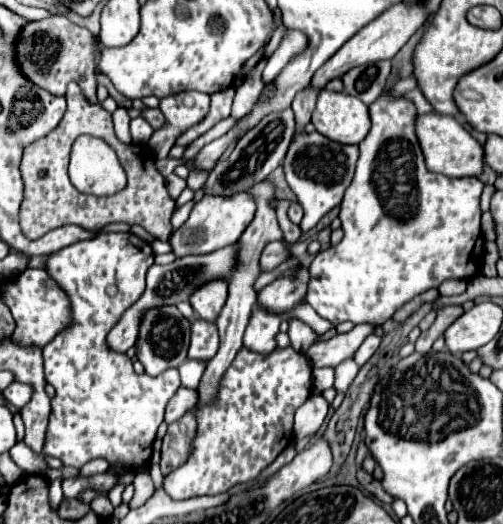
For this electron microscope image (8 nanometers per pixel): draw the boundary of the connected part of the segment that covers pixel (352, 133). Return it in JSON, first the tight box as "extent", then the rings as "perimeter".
{"extent":[312,89,370,145],"perimeter":[[[324,89],[312,112],[312,124],[336,143],[358,145],[370,131],[370,115],[358,97]]]}

